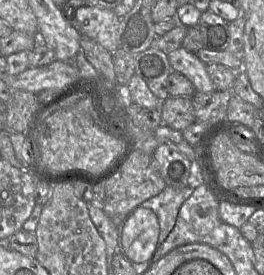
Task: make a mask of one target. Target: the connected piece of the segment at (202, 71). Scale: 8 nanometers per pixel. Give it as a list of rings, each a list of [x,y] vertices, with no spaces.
[[[181,46],[168,53],[168,57],[173,71],[187,77],[194,85],[196,92],[210,93],[216,90],[207,72],[207,65],[195,53]]]

